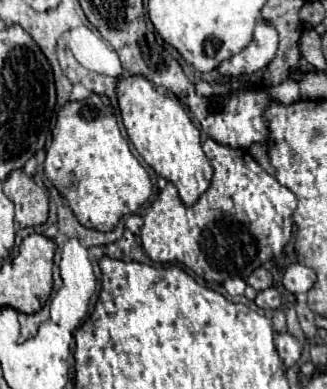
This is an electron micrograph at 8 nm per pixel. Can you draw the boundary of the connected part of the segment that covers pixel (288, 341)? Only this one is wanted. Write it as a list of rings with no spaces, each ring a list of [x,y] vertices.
[[[285,332],[285,334],[275,334],[275,348],[277,348],[281,360],[285,362],[285,366],[291,368],[301,358],[303,344],[295,336]]]

